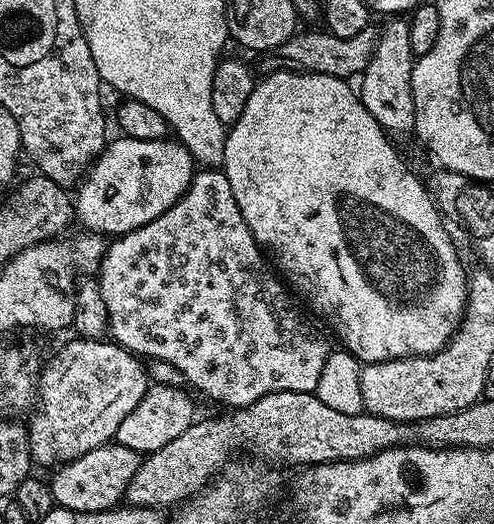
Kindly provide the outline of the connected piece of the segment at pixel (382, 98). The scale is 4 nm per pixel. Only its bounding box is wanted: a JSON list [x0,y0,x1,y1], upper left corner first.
[359,18,415,137]

